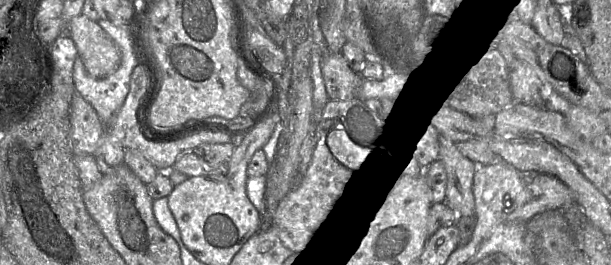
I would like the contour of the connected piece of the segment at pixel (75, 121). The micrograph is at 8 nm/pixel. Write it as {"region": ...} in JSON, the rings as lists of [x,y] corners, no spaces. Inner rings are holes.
{"region":[[[78,93],[74,94],[70,112],[70,136],[74,151],[74,162],[76,155],[93,155],[103,134],[103,123],[96,111]]]}

